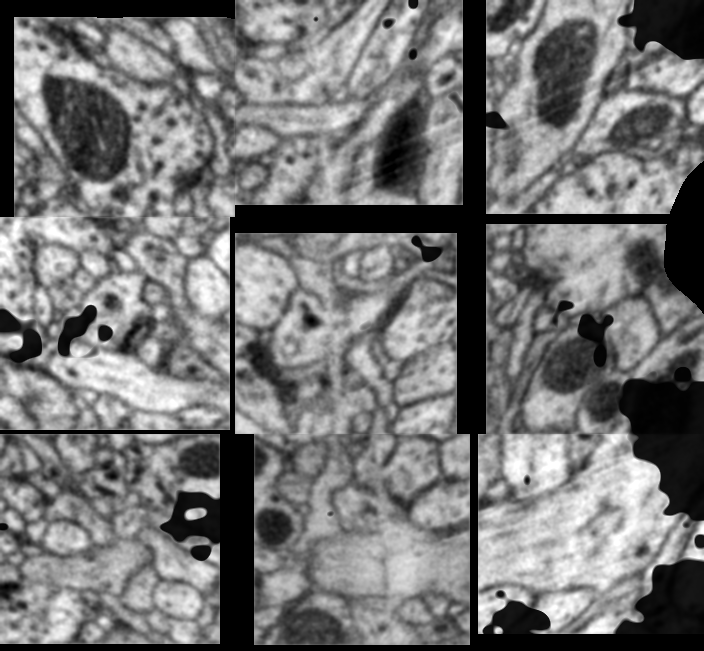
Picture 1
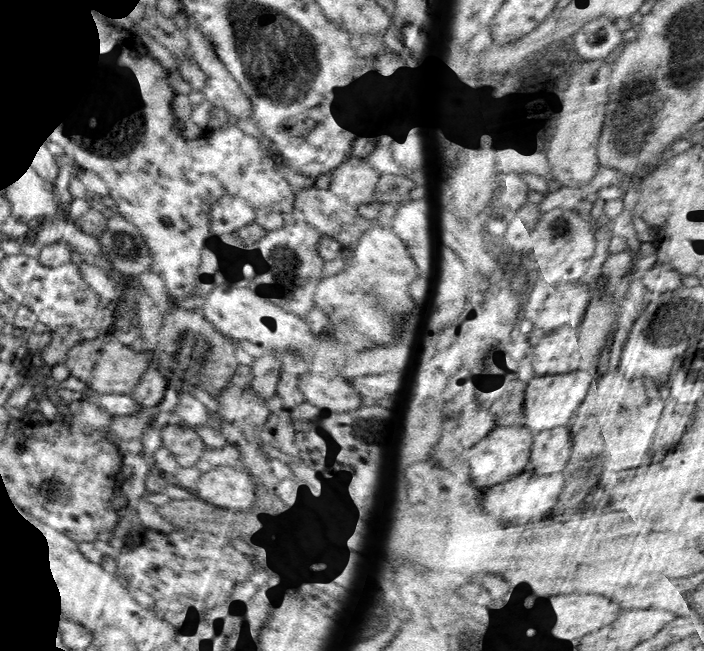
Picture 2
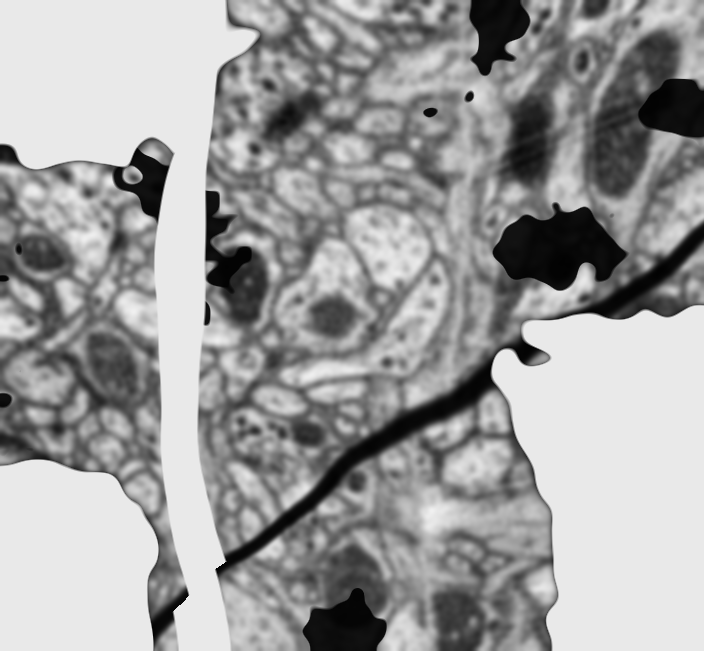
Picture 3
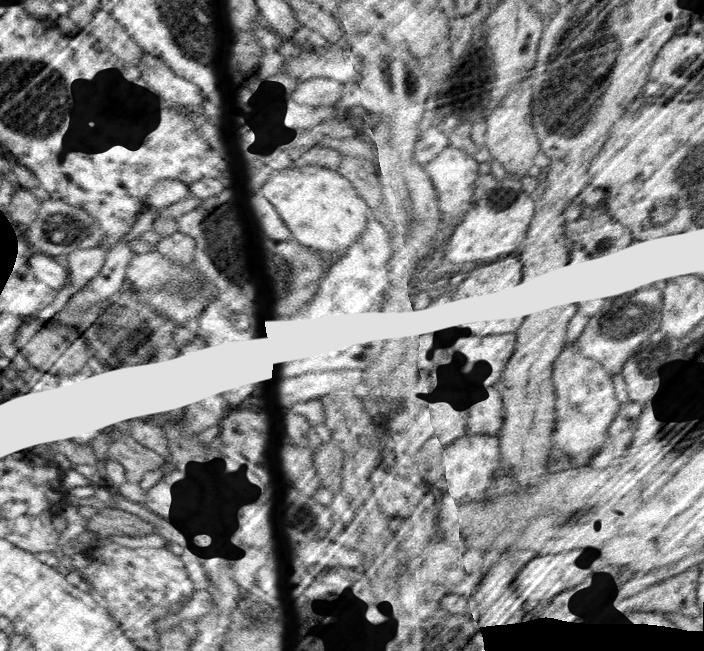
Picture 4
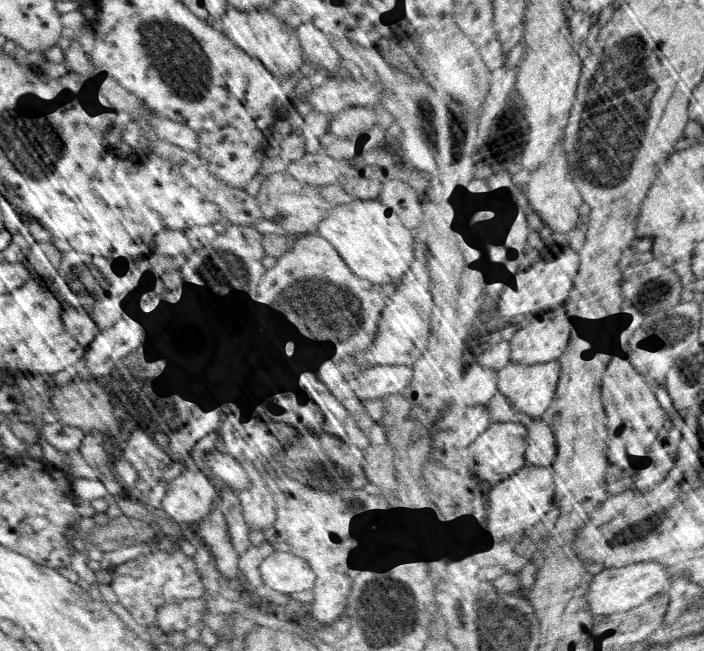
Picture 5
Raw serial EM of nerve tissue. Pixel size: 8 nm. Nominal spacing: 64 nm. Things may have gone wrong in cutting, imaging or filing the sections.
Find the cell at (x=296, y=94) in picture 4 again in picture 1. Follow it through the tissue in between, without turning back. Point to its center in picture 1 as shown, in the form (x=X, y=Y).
(x=248, y=141)

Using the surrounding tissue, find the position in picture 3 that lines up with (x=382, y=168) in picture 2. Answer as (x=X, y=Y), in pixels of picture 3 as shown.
(x=318, y=169)

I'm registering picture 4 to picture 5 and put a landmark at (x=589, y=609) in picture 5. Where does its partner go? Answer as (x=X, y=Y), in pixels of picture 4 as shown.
(x=528, y=592)

